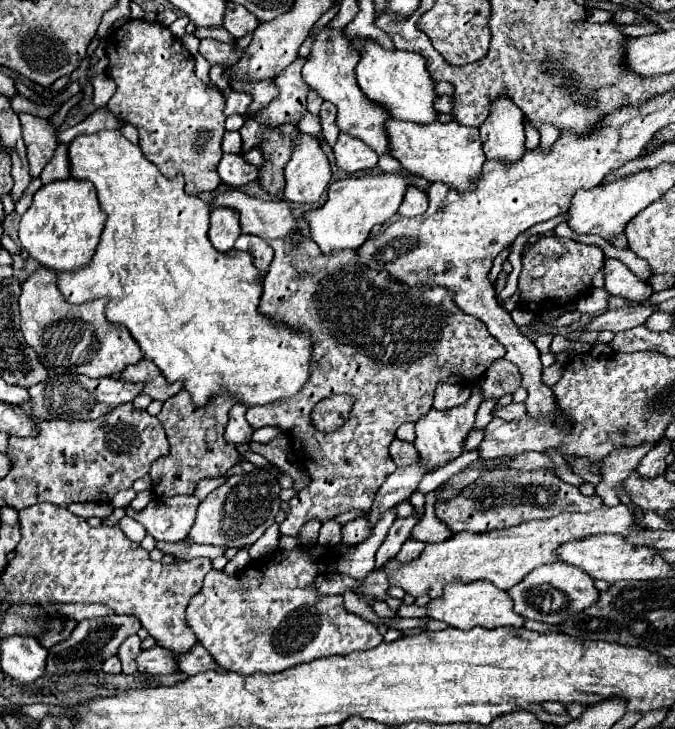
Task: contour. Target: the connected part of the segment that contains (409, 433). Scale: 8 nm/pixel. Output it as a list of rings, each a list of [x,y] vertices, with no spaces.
[[[405,422],[403,426],[399,426],[397,438],[405,442],[413,442],[415,440],[415,422]]]

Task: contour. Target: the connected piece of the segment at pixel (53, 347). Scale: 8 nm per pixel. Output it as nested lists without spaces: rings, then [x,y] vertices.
[[[39,268],[21,286],[21,332],[51,374],[85,374],[91,378],[119,376],[127,366],[137,364],[143,352],[127,328],[111,324],[105,318],[105,306],[107,300],[93,300],[79,306],[69,304],[55,284],[55,272]]]

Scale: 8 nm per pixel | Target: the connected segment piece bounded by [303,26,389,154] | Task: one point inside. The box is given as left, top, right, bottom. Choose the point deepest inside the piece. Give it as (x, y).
(330, 69)

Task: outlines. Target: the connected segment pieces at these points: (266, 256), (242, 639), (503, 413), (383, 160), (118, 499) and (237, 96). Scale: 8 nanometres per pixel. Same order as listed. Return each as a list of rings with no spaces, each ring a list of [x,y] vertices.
[[[241,234],[237,238],[235,248],[237,250],[245,250],[245,252],[249,252],[253,256],[253,262],[259,268],[261,280],[263,280],[267,276],[271,260],[273,260],[273,248],[265,240],[259,240],[257,236],[247,236],[247,234]]]
[[[303,548],[277,550],[265,558],[251,562],[243,572],[233,576],[227,576],[223,570],[211,570],[205,576],[203,588],[191,598],[187,606],[187,622],[195,632],[199,644],[203,644],[225,670],[235,670],[239,674],[273,674],[297,664],[311,662],[315,658],[377,648],[383,642],[377,626],[341,608],[341,596],[325,596],[313,590],[321,560],[333,562],[337,558],[335,553],[329,548],[313,554],[305,552]]]
[[[511,402],[509,406],[505,408],[493,408],[491,412],[495,418],[503,418],[503,420],[519,420],[523,418],[527,412],[525,412],[525,404],[515,404]]]
[[[380,156],[377,166],[385,173],[401,173],[407,174],[406,170],[401,166],[399,161],[395,160],[392,156]]]
[[[129,488],[129,490],[121,490],[121,492],[115,494],[115,498],[111,500],[111,504],[113,504],[115,508],[125,508],[125,506],[131,504],[133,498],[135,498],[135,490],[133,490],[133,488]]]
[[[231,90],[227,94],[227,106],[225,106],[225,116],[231,116],[231,114],[245,114],[247,108],[251,104],[251,96],[247,96],[245,92],[235,92]]]

